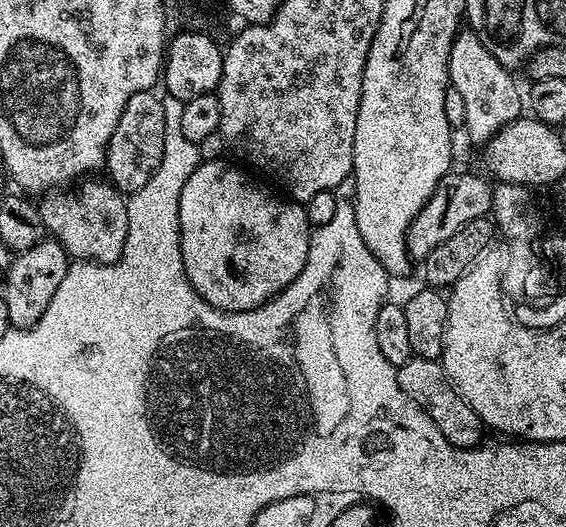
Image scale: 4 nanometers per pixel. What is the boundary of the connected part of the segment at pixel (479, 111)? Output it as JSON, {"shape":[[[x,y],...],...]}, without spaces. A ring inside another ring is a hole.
{"shape":[[[461,30],[455,35],[453,46],[449,50],[449,84],[465,98],[465,122],[463,128],[471,135],[476,146],[482,146],[500,132],[506,124],[520,119],[525,104],[519,101],[519,88],[515,85],[512,73],[470,30]]]}

